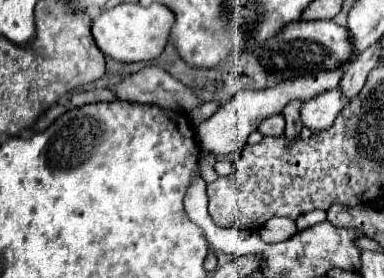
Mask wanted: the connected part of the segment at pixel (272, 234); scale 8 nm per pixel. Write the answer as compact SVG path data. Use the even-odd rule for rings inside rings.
M272 218L260 228L260 238L266 244L276 244L296 234L298 229L294 220L289 218Z

